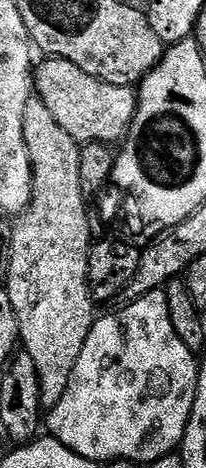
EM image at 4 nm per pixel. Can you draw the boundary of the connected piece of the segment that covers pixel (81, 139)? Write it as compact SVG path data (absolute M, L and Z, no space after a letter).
M57 58L43 59L42 65L37 65L34 73L34 90L37 99L48 106L52 112L52 118L72 134L72 138L80 146L83 144L109 144L117 145L125 141L126 133L130 130L130 123L134 121L134 111L138 109L138 97L133 87L125 88L124 86L112 86L100 78L92 78L92 74L84 74L80 66L76 66L67 60Z

